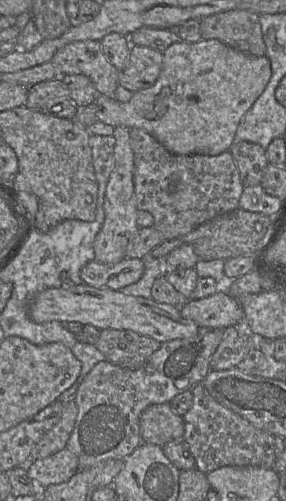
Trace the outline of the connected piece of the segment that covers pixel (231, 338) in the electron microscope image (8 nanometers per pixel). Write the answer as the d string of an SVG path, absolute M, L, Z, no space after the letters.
M235 327L224 329L224 336L210 359L210 369L221 371L237 368L254 348L251 337L240 337Z

